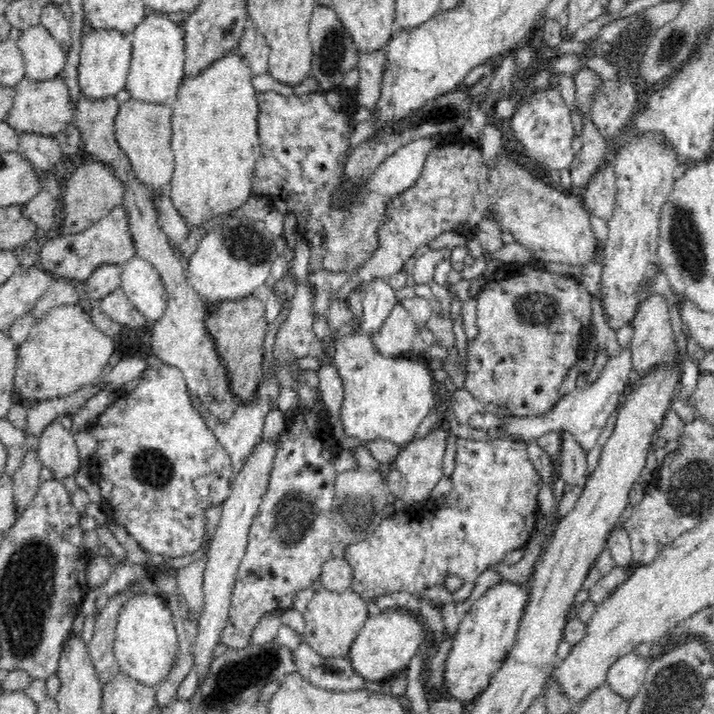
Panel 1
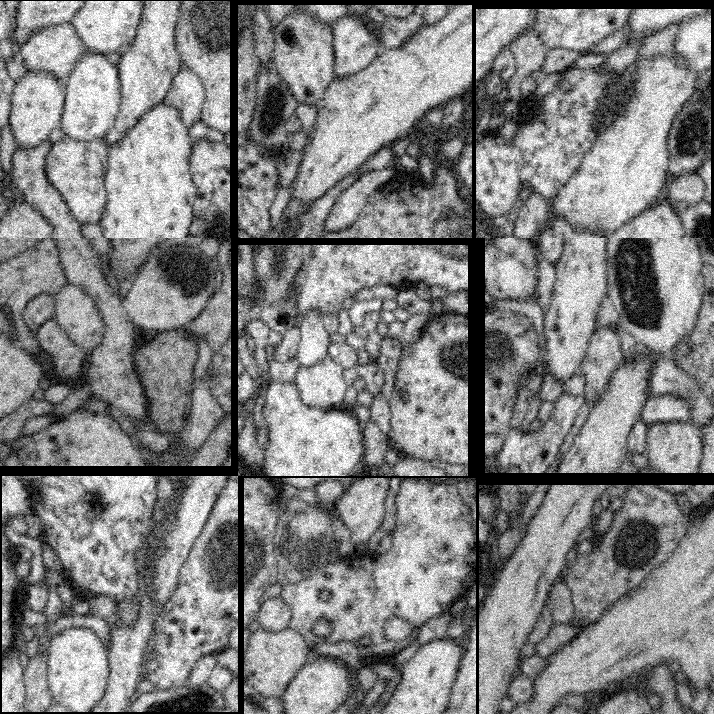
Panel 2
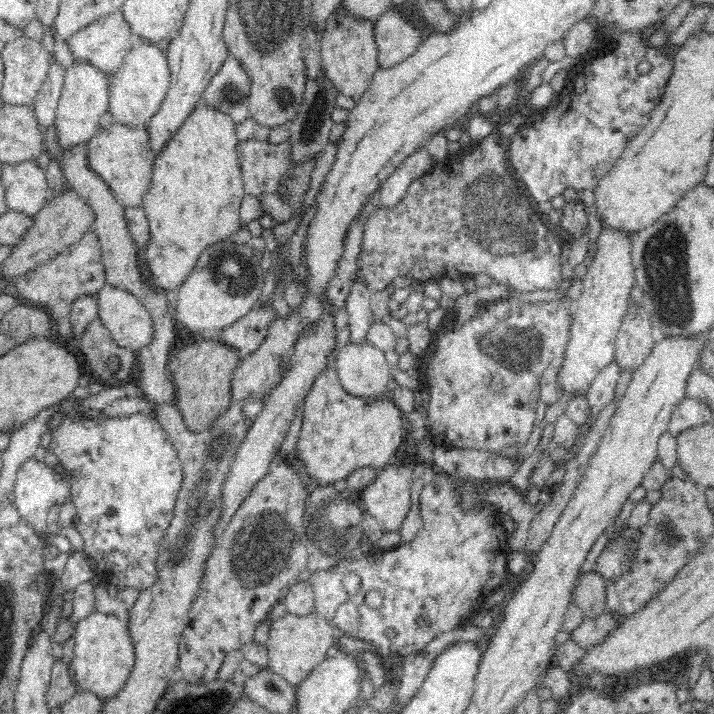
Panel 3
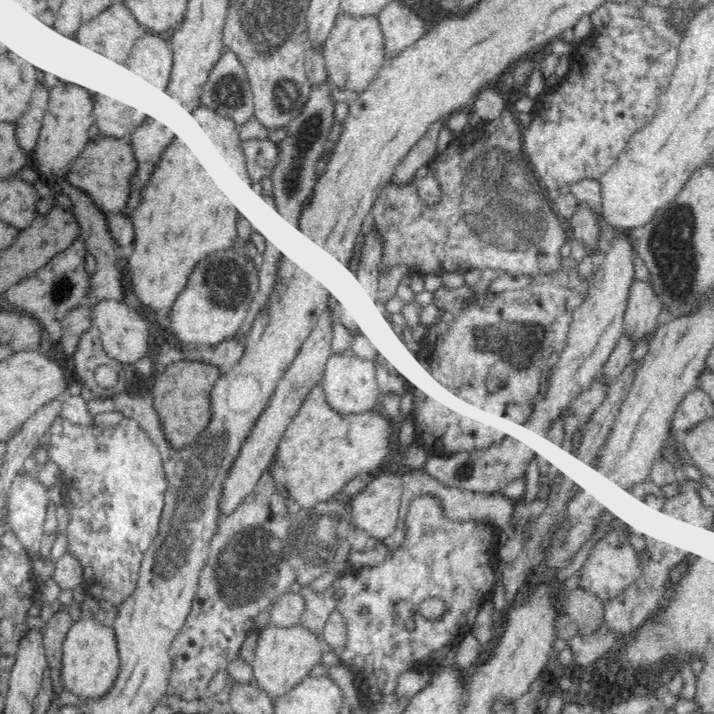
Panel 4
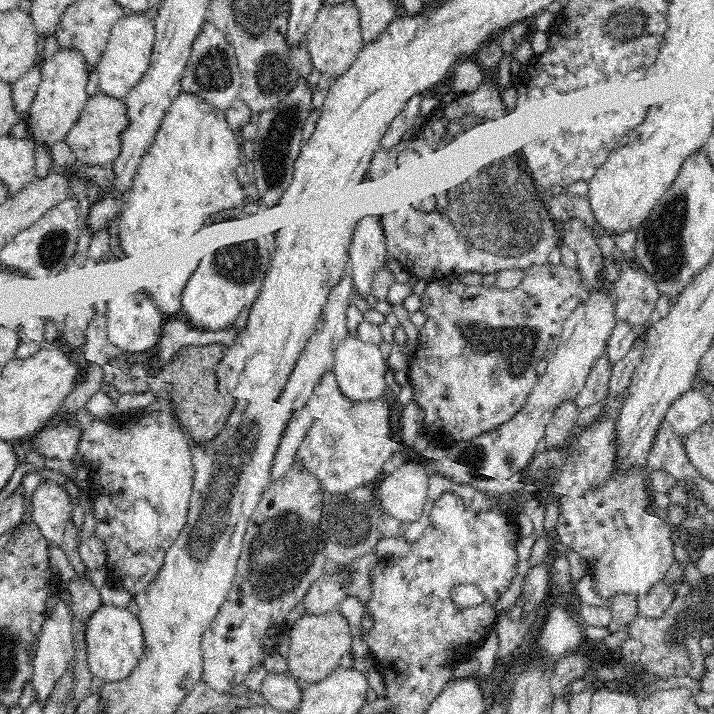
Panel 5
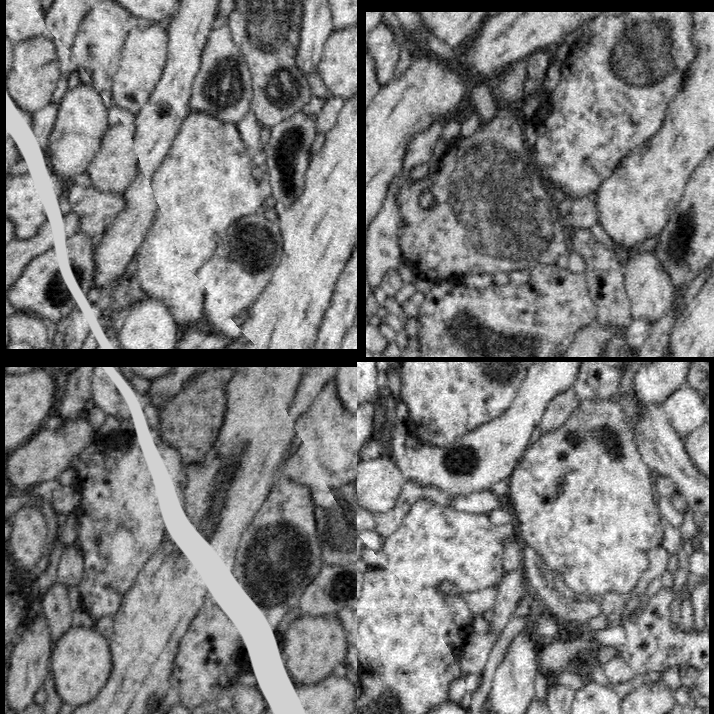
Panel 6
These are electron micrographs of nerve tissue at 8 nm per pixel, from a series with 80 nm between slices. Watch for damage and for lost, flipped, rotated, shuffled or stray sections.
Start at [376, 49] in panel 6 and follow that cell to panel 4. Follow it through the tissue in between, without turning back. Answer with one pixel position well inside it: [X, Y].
[403, 27]

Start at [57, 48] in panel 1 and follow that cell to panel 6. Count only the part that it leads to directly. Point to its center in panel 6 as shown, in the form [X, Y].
[35, 73]

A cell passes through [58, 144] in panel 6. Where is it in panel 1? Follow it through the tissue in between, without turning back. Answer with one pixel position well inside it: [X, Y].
[105, 57]

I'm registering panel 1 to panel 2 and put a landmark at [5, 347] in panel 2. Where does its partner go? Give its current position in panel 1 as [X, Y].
[70, 322]

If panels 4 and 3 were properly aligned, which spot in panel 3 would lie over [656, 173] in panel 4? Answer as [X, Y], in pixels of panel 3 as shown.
[649, 182]

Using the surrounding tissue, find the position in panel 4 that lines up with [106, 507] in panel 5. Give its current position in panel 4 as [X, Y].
[80, 515]

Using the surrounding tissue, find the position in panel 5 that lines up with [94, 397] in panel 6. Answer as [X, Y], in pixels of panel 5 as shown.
[107, 380]

